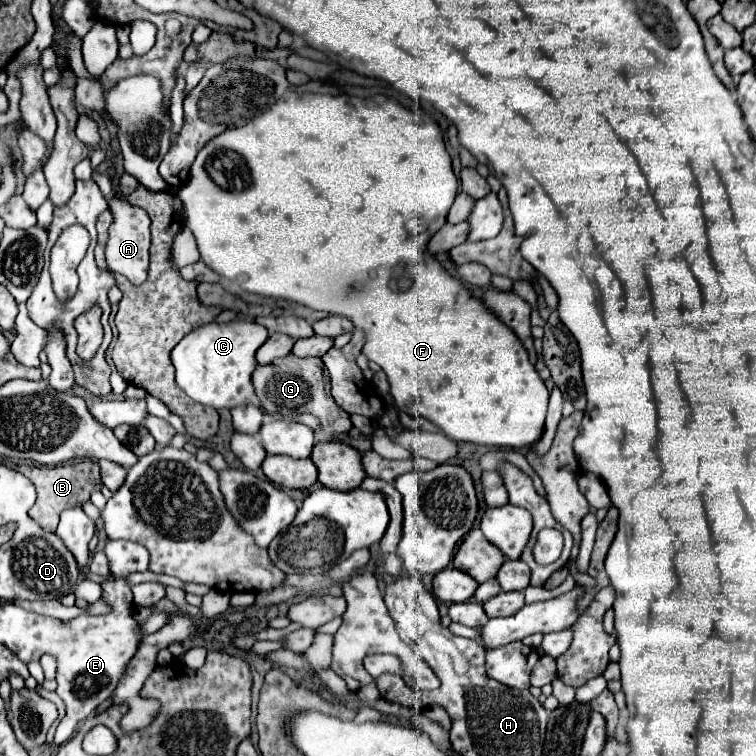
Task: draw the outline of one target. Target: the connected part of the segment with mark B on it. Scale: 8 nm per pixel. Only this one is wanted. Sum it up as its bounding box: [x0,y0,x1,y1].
[27,460,99,532]

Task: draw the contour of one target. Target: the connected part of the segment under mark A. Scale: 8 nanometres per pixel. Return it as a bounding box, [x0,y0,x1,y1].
[106,193,149,284]

